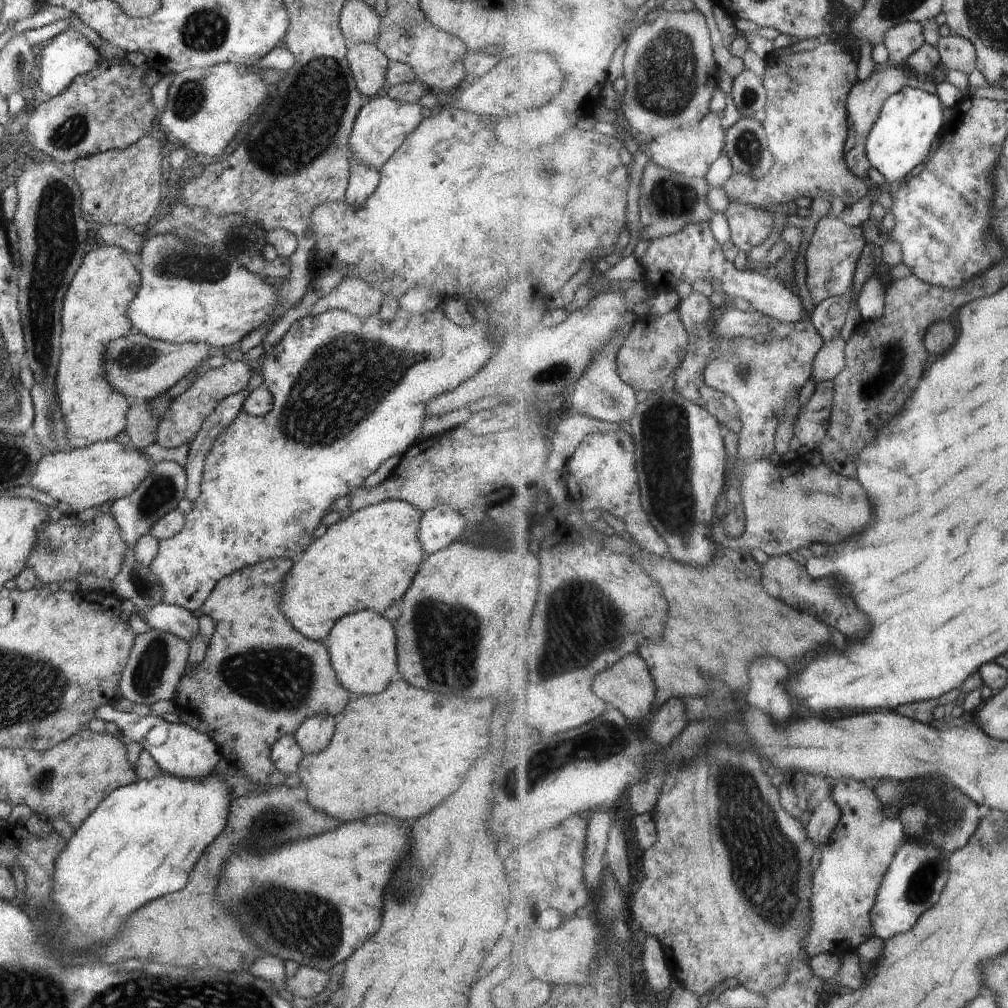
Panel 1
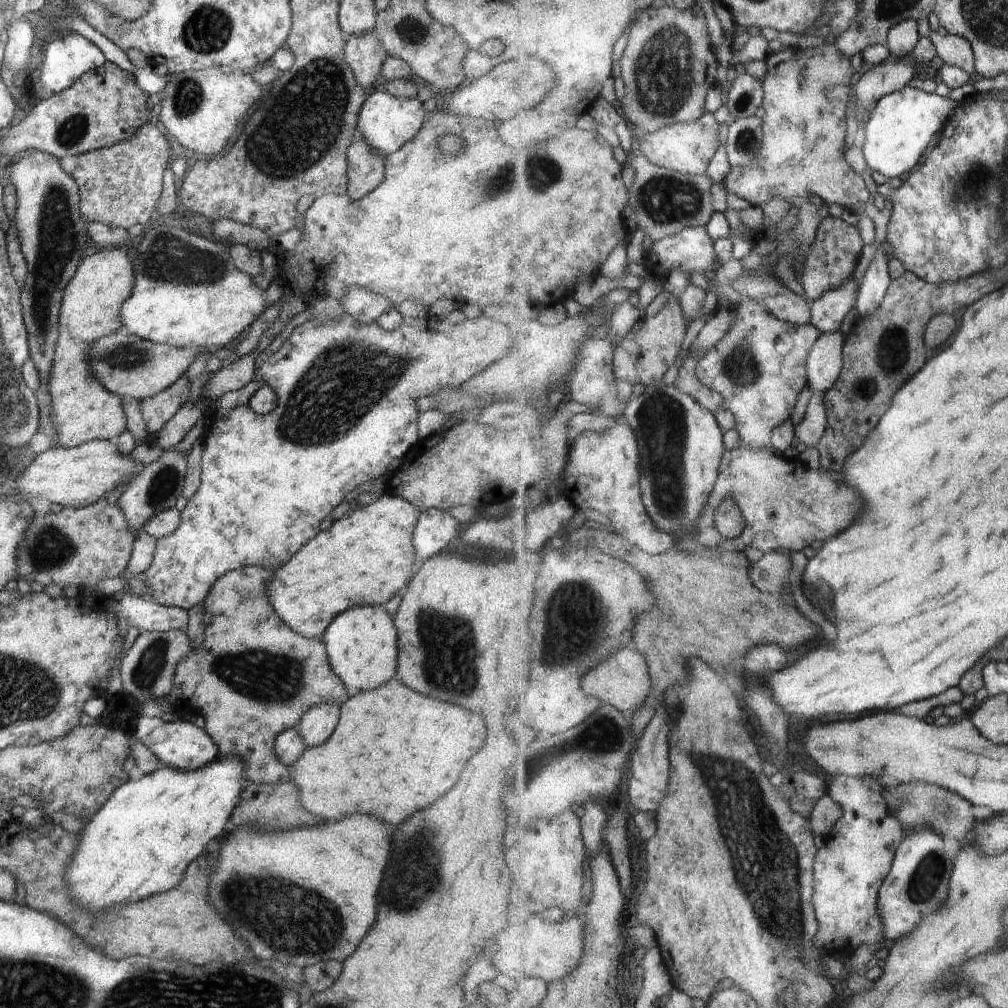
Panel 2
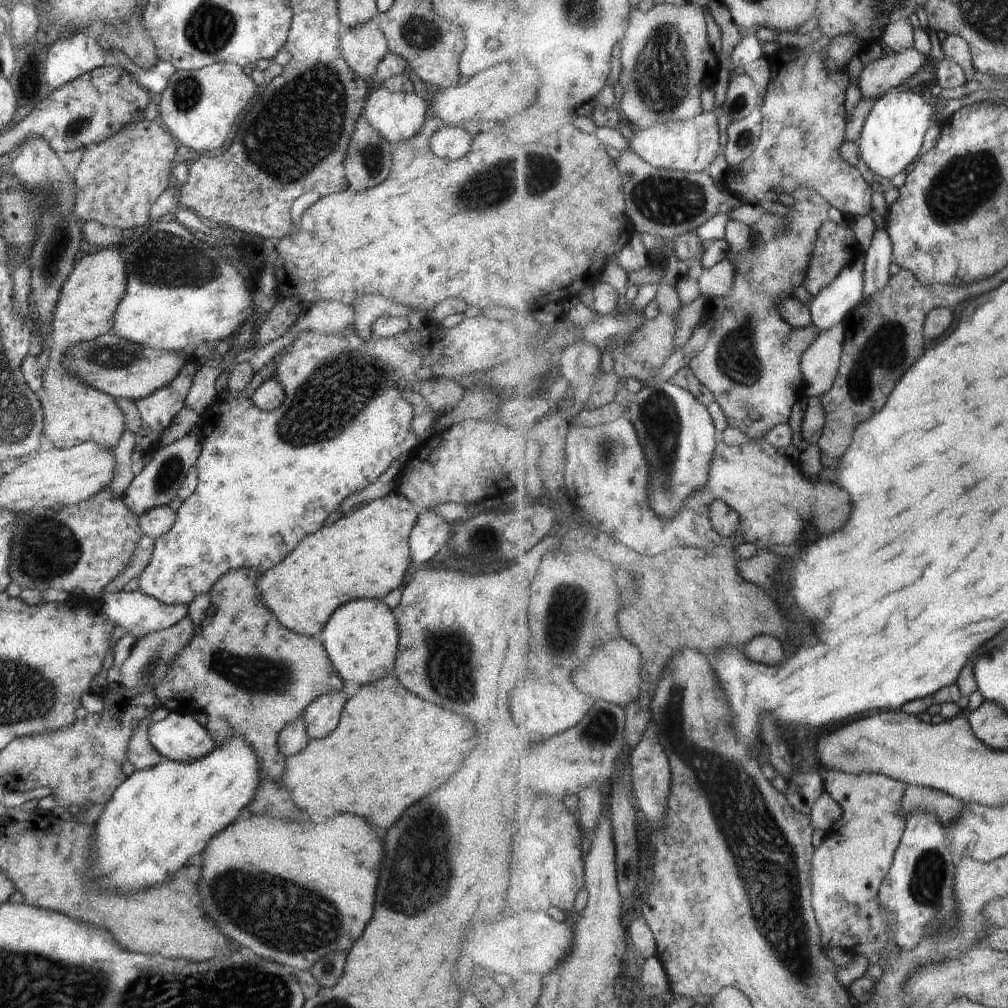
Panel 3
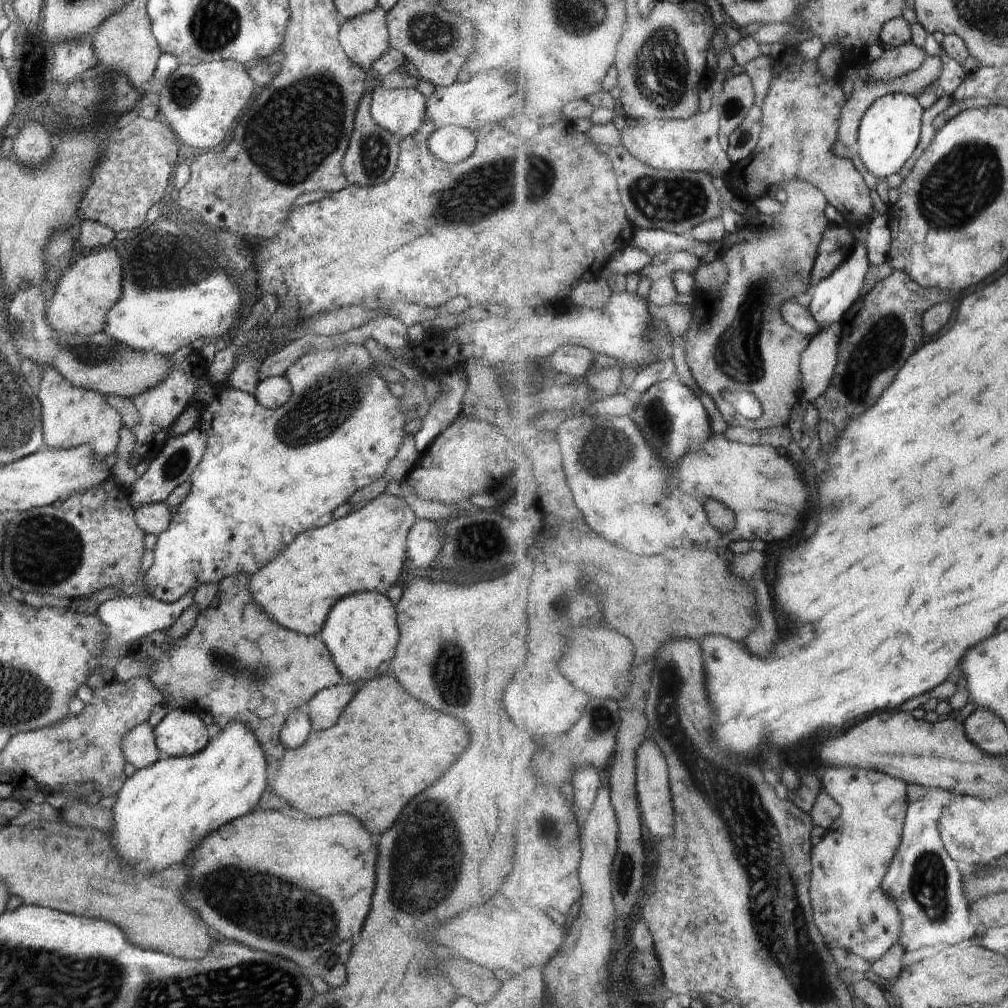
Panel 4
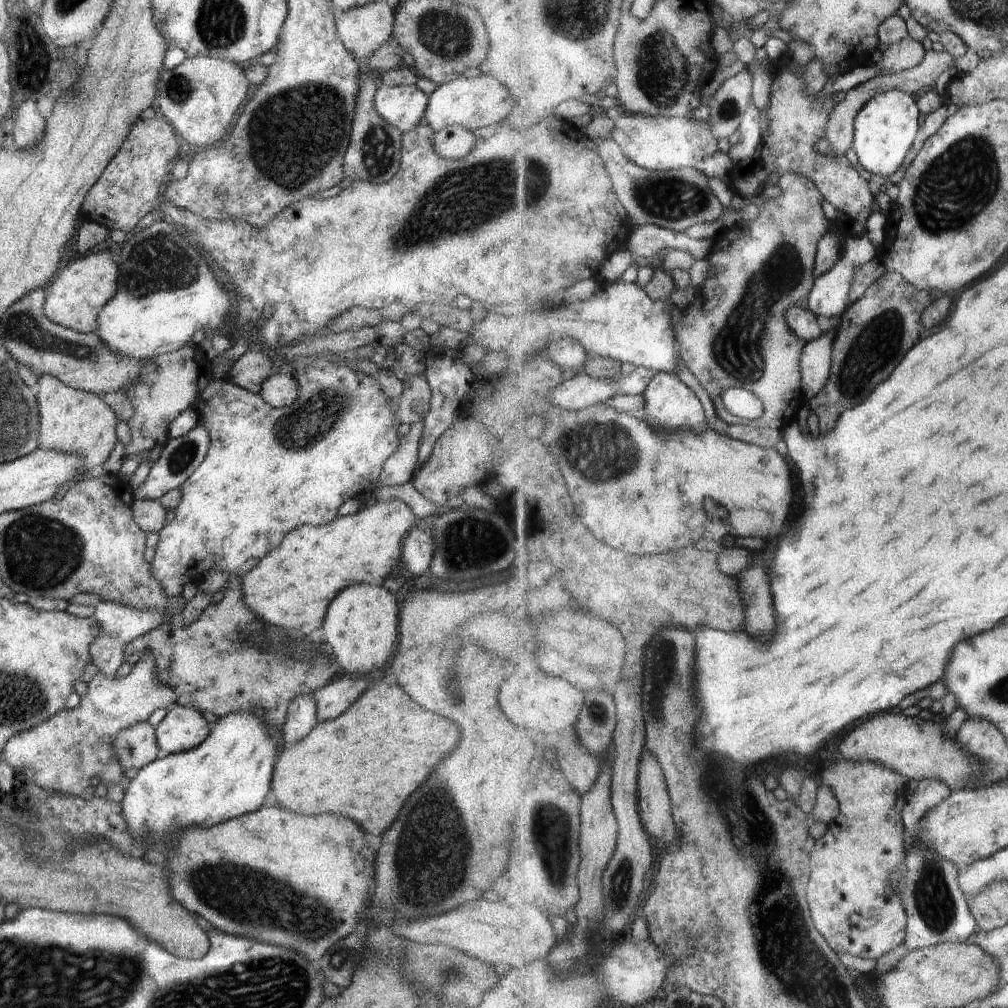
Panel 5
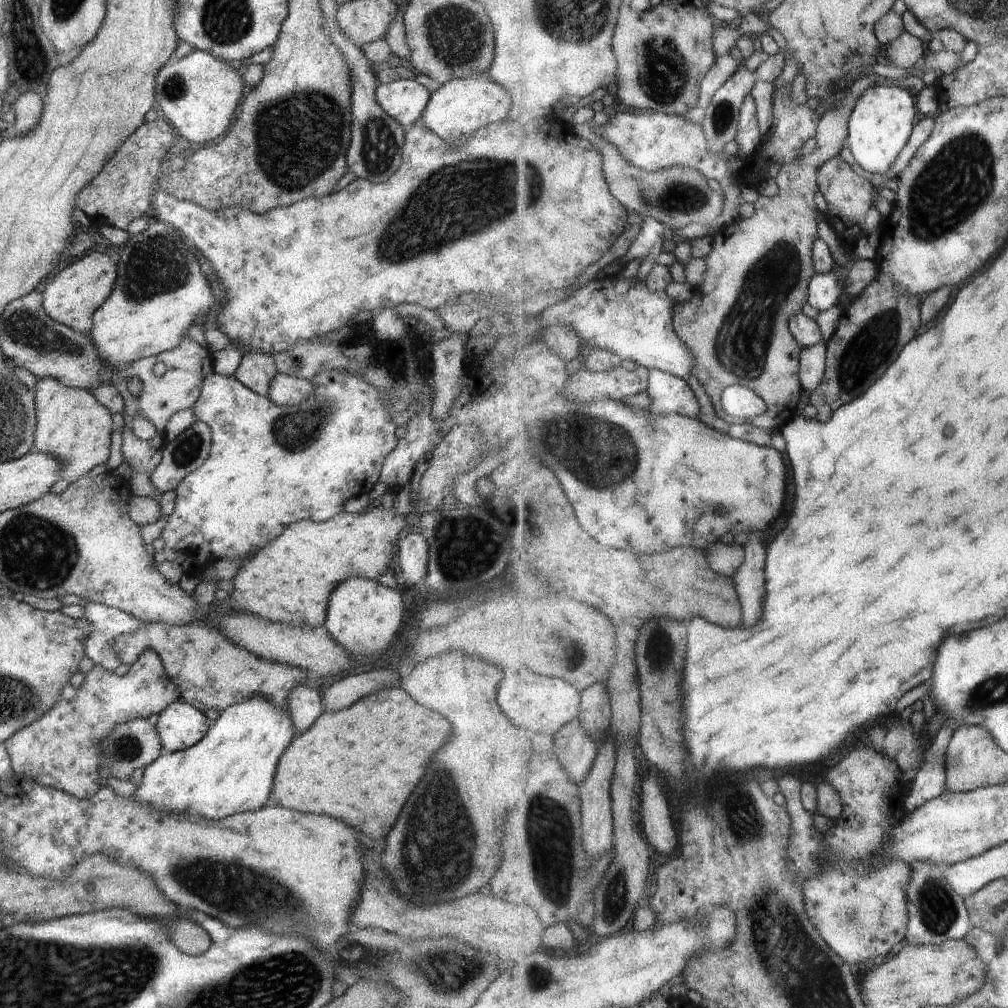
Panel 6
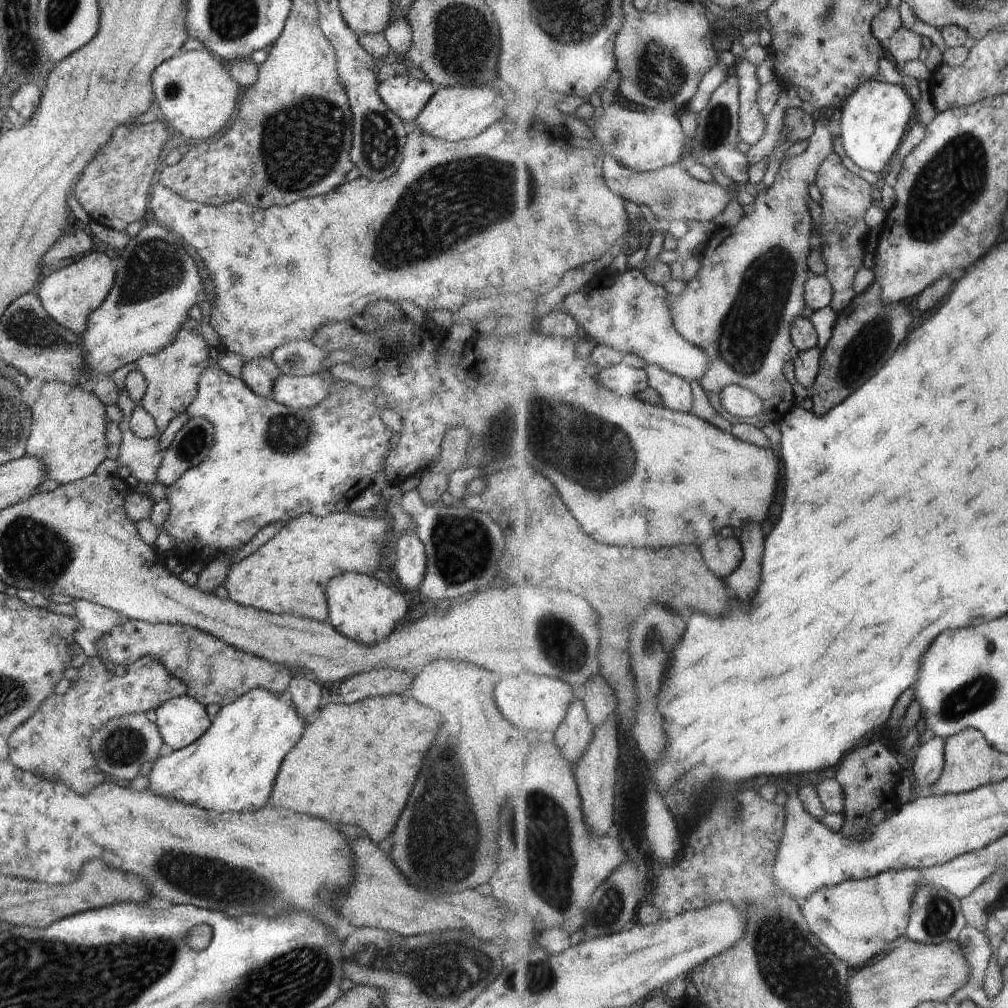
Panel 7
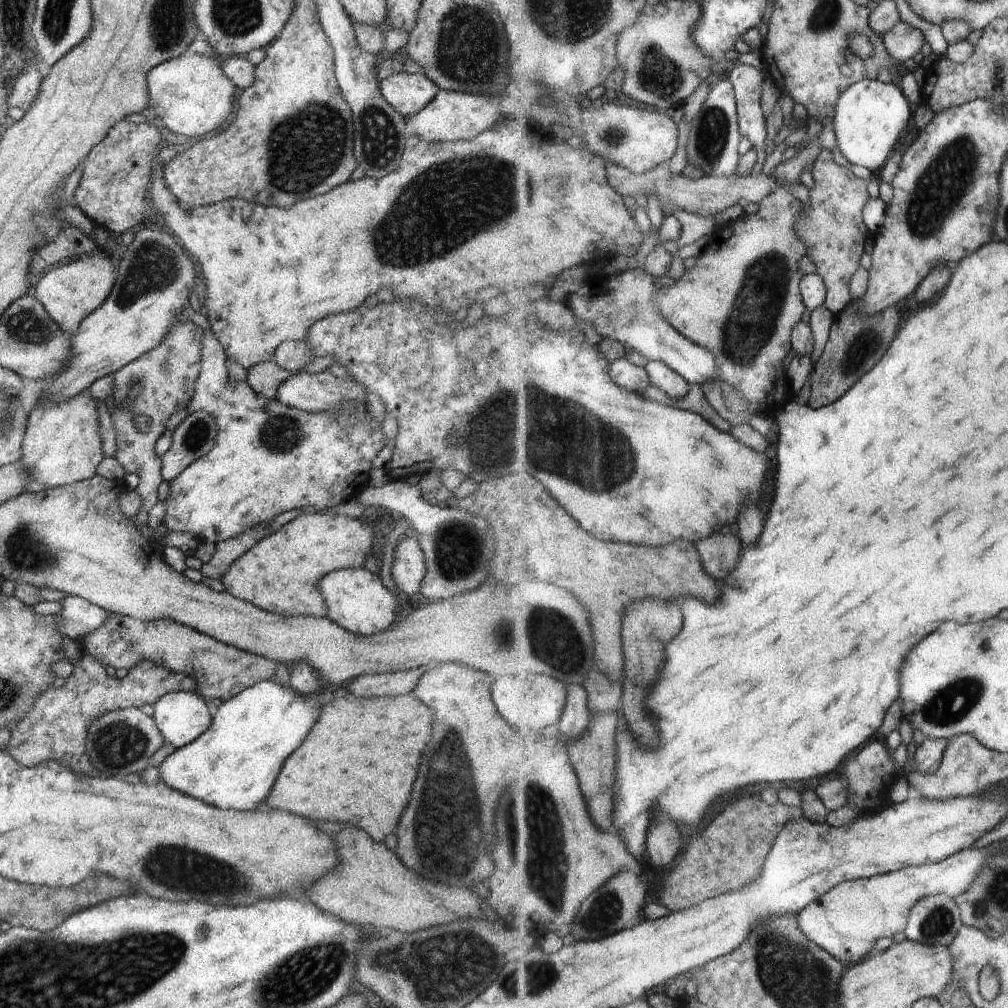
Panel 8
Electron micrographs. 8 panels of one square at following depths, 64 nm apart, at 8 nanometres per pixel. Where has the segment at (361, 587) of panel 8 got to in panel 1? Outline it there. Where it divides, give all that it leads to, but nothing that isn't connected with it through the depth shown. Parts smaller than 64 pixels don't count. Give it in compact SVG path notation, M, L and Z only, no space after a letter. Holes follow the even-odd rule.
M358 611L340 617L326 638L331 667L338 682L352 696L377 695L398 677L395 628L374 611Z

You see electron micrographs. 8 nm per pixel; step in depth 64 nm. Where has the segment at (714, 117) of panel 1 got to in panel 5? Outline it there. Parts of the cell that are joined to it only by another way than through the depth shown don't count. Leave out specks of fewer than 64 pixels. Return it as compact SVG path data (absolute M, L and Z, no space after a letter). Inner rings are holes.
M633 113L630 116L622 115L616 122L612 138L622 145L622 148L631 159L634 159L640 166L649 168L650 171L681 168L698 169L705 172L710 178L720 178L726 181L733 190L729 182L729 176L732 168L735 166L735 162L730 154L726 154L720 150L719 140L713 133L713 124L710 122L710 118L702 121L697 120L695 117L665 117L642 113Z

